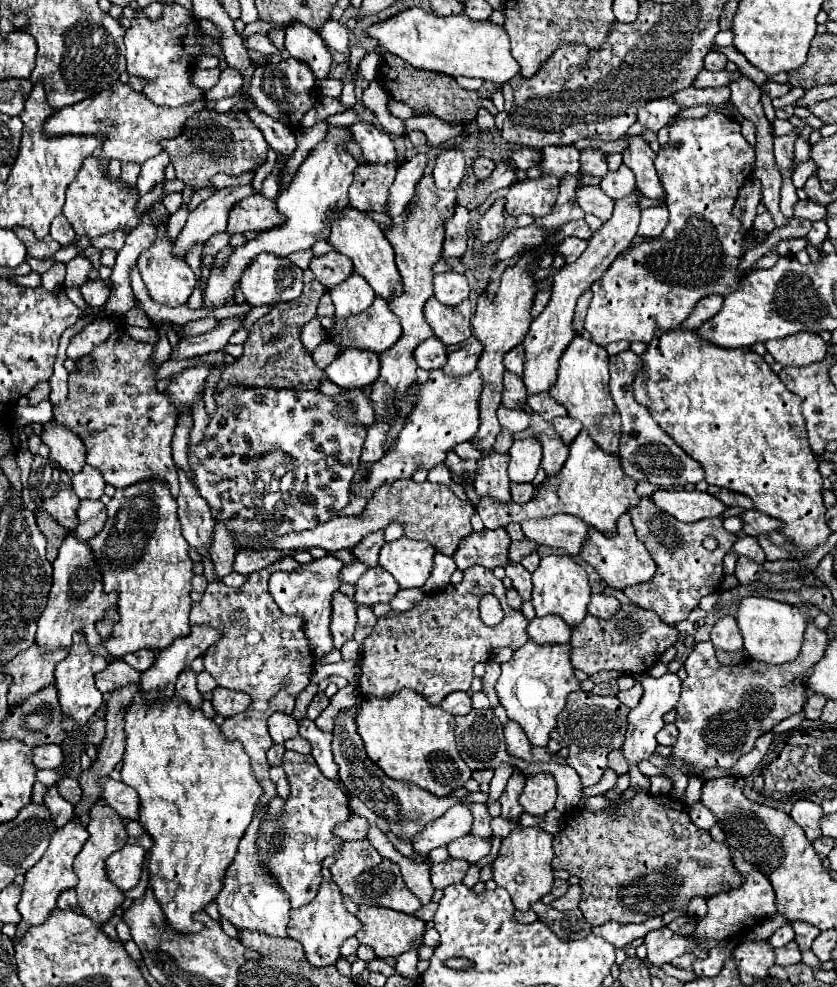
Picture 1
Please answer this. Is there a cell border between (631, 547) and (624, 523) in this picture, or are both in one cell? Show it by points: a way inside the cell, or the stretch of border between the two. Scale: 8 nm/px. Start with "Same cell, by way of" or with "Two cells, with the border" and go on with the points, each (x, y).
Same cell, by way of (628, 535)

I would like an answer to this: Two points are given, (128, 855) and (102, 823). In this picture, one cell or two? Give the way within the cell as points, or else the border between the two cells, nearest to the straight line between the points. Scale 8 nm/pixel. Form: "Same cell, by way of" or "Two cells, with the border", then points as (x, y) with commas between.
Two cells, with the border (125, 893), (107, 876), (105, 868), (107, 858), (128, 843)

